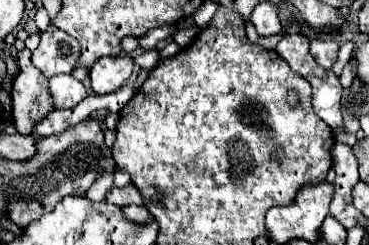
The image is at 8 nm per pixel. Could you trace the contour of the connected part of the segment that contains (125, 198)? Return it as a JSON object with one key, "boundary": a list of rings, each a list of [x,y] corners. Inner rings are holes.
{"boundary":[[[127,185],[127,187],[123,187],[123,189],[113,187],[113,189],[105,195],[105,201],[113,203],[113,205],[117,205],[117,207],[125,207],[125,205],[131,205],[131,203],[135,203],[135,205],[141,205],[141,203],[143,203],[141,193],[137,193],[137,187],[135,187],[135,185]]]}

